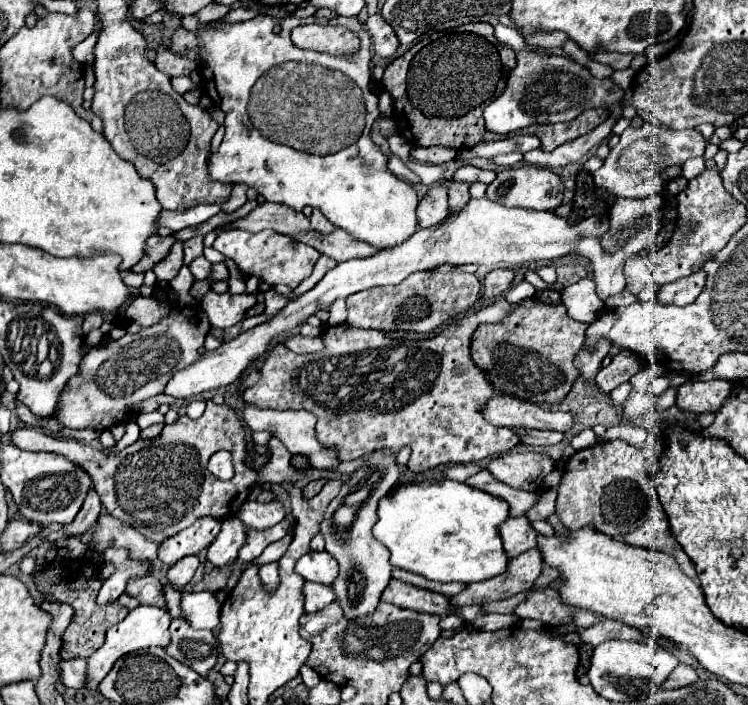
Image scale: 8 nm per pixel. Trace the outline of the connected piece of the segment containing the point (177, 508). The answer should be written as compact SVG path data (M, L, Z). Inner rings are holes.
M210 400L206 404L206 412L198 420L180 416L176 424L166 424L158 438L140 438L118 454L102 454L100 450L94 450L86 444L82 446L76 440L62 440L36 428L16 430L12 434L12 442L20 450L56 452L70 458L74 464L84 466L84 470L94 480L94 490L98 492L106 512L120 522L128 522L128 526L140 530L140 534L150 542L162 544L166 538L188 528L202 516L226 520L238 514L252 486L258 482L258 470L246 464L248 450L244 436L246 434L240 418L236 416L236 410L226 404L218 406ZM200 436L204 436L210 450L232 452L236 468L232 480L224 482L208 472L206 464L210 456L200 458Z

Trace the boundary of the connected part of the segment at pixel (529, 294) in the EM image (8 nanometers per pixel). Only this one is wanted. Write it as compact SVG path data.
M520 282L520 284L514 286L512 290L508 290L506 300L512 302L512 304L518 304L518 302L522 302L522 300L526 300L526 298L534 298L534 294L536 294L536 288L534 288L532 284Z

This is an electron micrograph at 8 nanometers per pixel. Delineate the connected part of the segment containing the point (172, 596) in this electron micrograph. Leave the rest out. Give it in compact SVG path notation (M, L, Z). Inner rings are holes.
M166 584L164 586L164 596L166 596L166 606L168 606L168 610L170 610L170 614L172 614L172 618L180 618L182 614L180 614L180 590L178 588L172 588L170 584Z

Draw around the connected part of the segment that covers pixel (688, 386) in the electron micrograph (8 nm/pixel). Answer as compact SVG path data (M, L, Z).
M688 380L676 388L676 406L688 412L718 412L730 392L732 392L732 384L726 380L710 380L708 384L698 380Z

